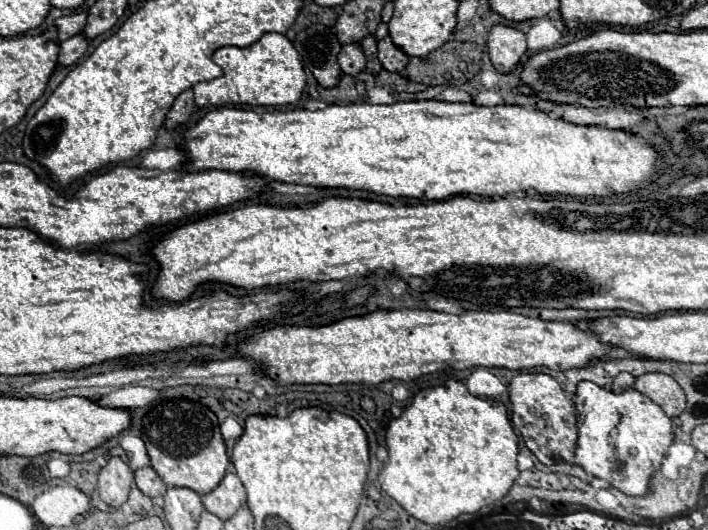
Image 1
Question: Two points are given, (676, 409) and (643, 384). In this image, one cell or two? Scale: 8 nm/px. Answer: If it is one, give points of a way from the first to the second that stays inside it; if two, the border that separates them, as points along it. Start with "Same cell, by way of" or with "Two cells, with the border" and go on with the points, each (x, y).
Same cell, by way of (660, 395)

